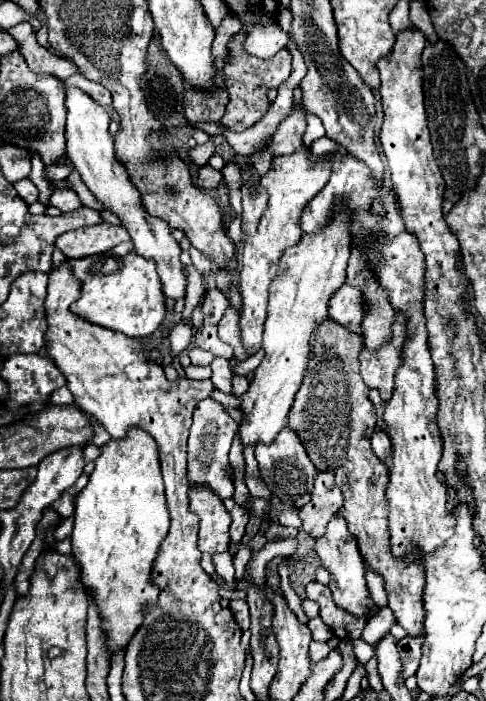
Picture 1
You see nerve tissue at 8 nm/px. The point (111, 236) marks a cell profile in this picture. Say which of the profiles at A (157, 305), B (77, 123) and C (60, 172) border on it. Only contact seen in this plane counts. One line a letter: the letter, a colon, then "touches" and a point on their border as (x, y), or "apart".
A: touches (98, 253)
B: touches (126, 231)
C: apart

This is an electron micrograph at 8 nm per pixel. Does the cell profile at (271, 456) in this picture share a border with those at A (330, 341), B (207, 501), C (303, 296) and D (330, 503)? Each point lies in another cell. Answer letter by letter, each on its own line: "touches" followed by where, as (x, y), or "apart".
A: touches (304, 446)
B: apart
C: touches (272, 440)
D: touches (311, 491)

